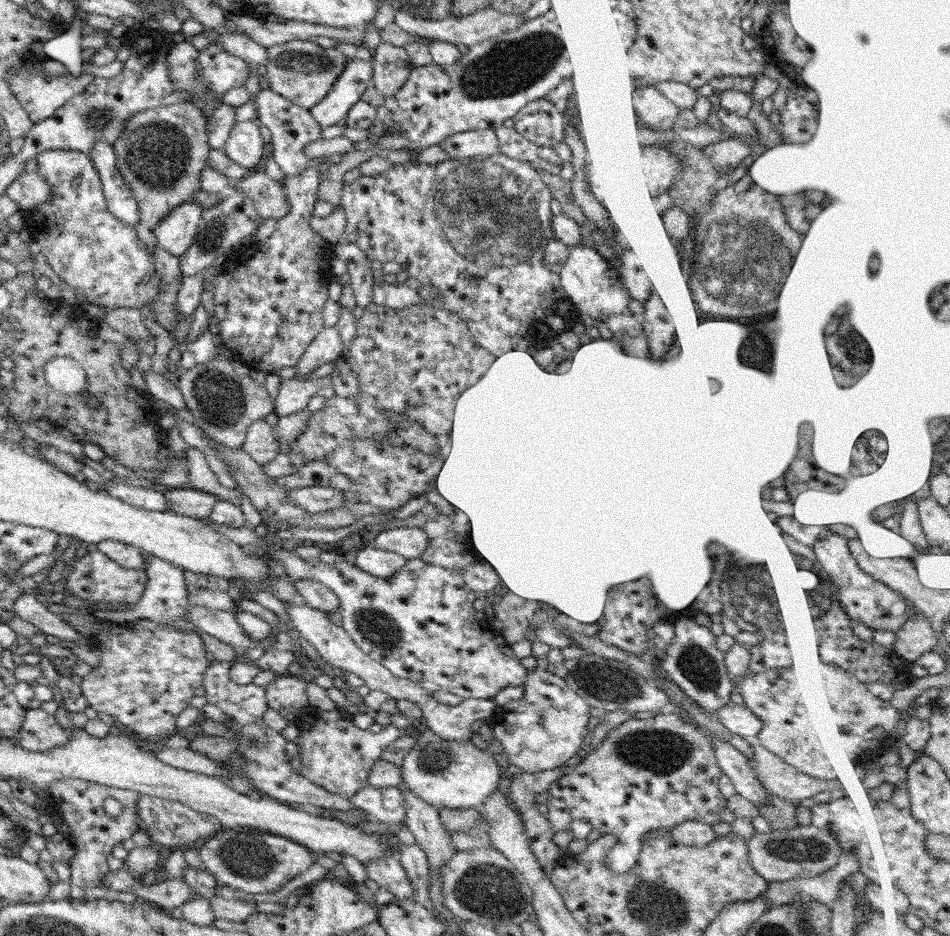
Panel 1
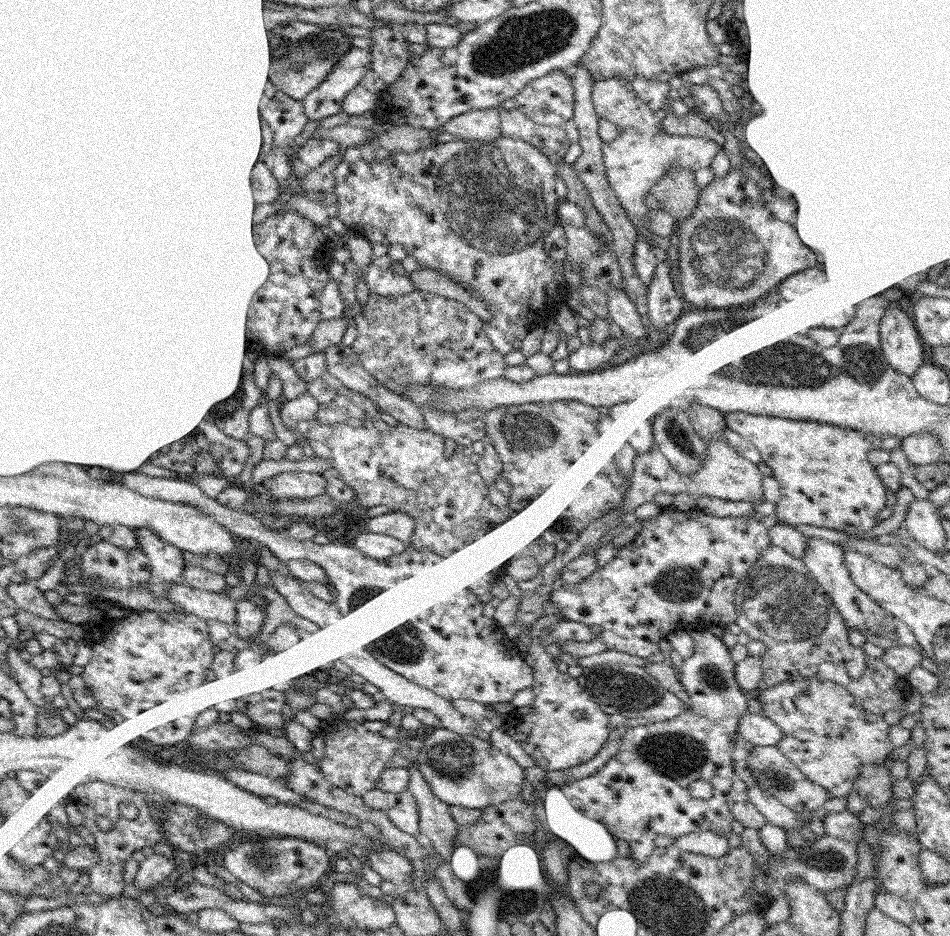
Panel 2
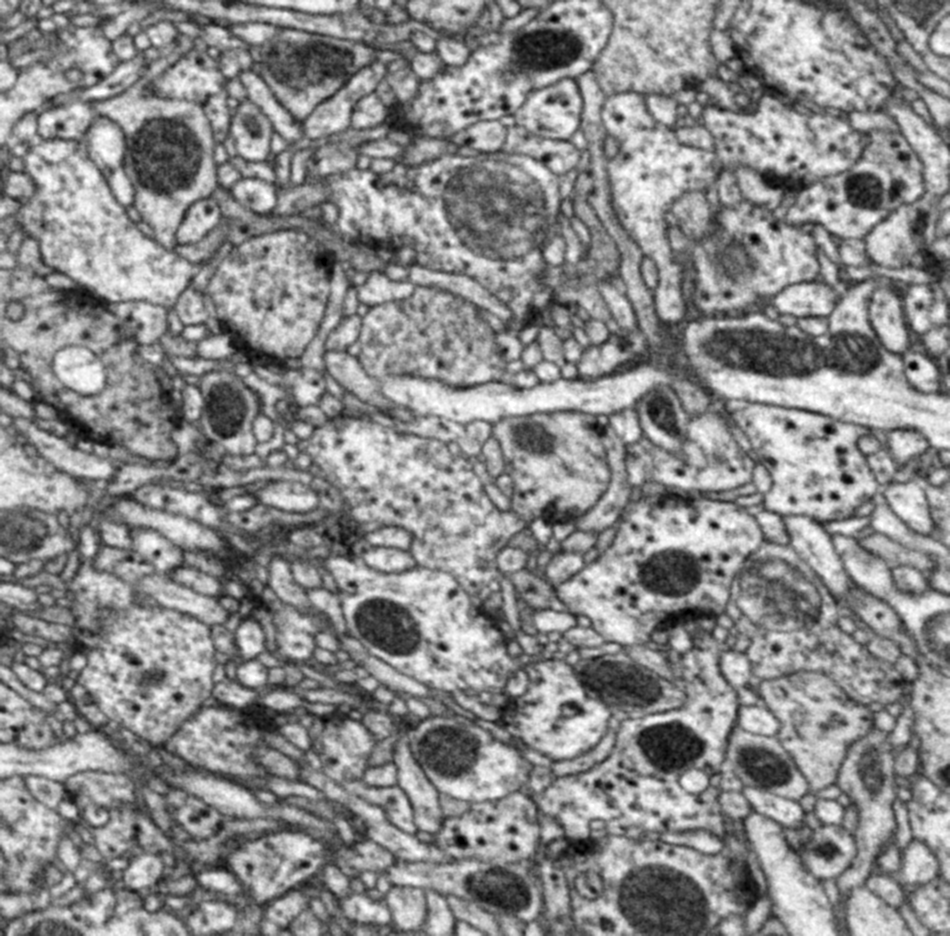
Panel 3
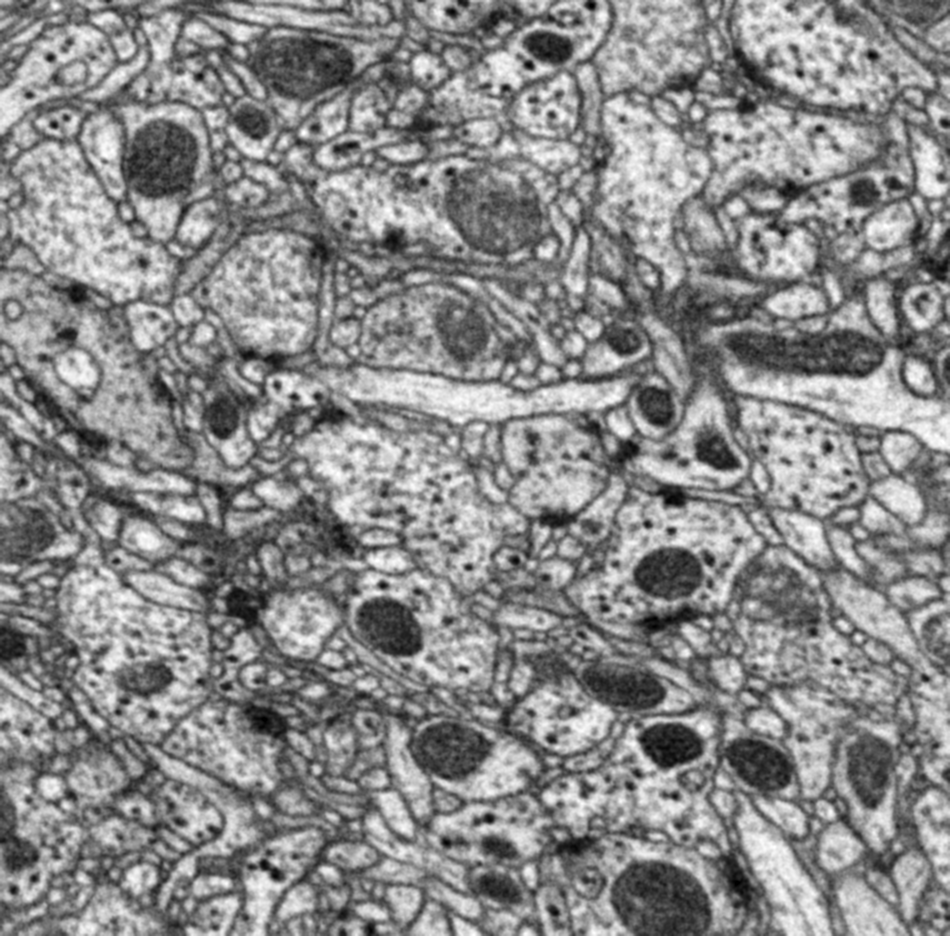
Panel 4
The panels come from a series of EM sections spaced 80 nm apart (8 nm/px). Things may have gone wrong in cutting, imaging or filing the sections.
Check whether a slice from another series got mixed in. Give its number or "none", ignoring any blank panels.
none

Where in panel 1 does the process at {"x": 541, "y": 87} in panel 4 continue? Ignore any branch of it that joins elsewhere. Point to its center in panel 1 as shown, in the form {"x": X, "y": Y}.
{"x": 542, "y": 123}

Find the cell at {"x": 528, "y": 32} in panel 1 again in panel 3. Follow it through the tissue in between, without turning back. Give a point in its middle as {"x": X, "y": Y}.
{"x": 564, "y": 41}

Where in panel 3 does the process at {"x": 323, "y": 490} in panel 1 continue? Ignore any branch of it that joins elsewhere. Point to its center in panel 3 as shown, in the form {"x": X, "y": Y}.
{"x": 295, "y": 497}

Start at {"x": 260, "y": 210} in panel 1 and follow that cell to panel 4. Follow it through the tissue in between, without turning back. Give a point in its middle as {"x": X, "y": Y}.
{"x": 244, "y": 194}

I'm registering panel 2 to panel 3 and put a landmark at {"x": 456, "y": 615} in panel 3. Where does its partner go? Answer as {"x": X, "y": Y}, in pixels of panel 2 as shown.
{"x": 464, "y": 627}

